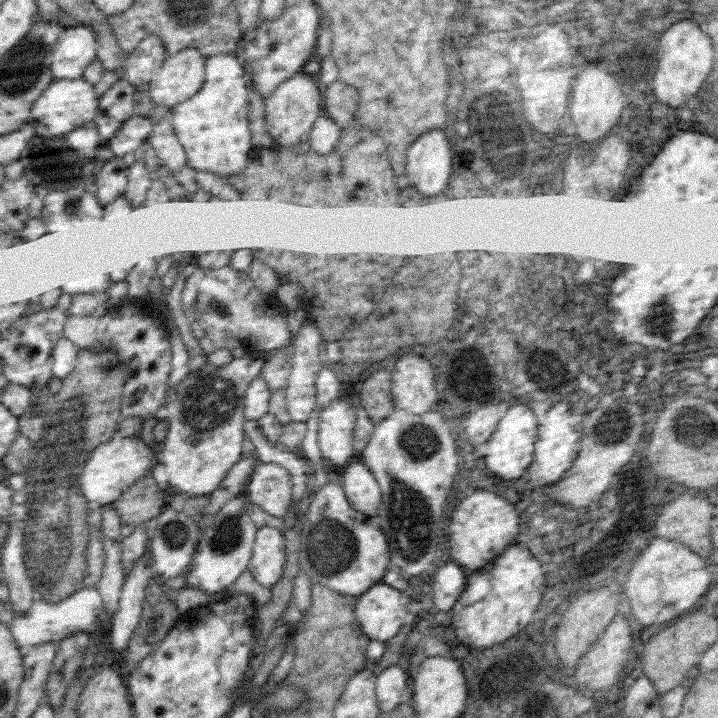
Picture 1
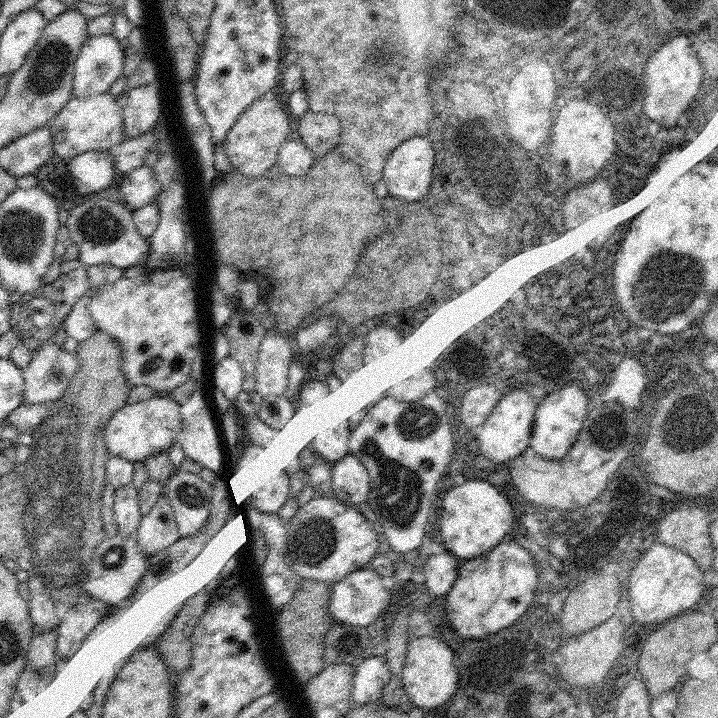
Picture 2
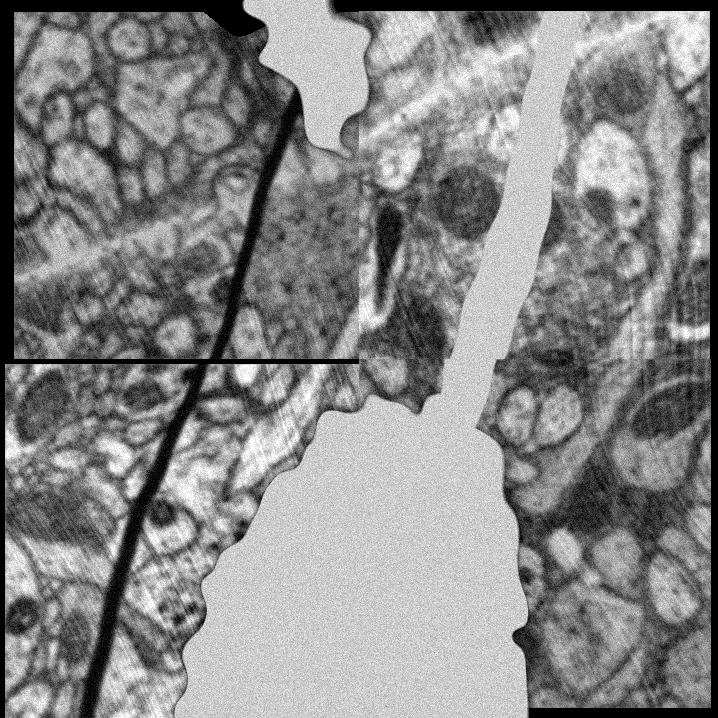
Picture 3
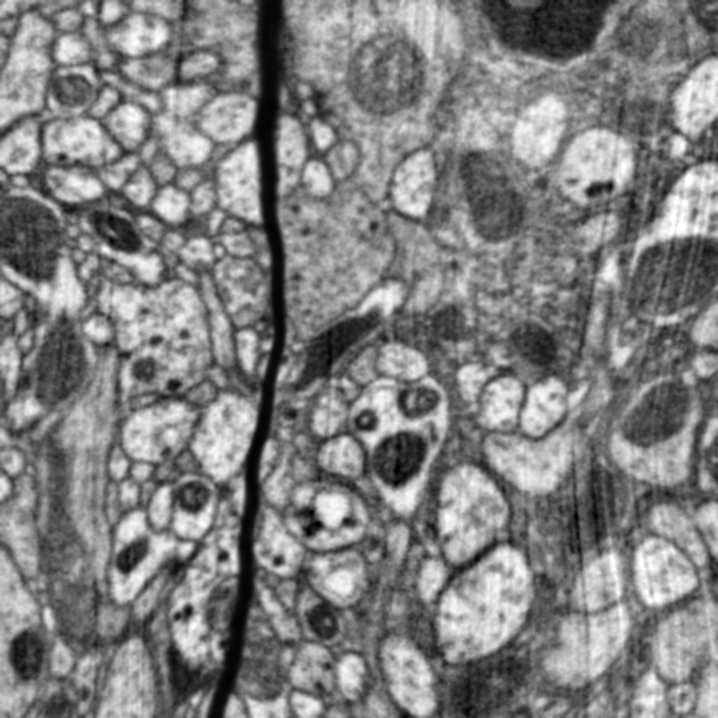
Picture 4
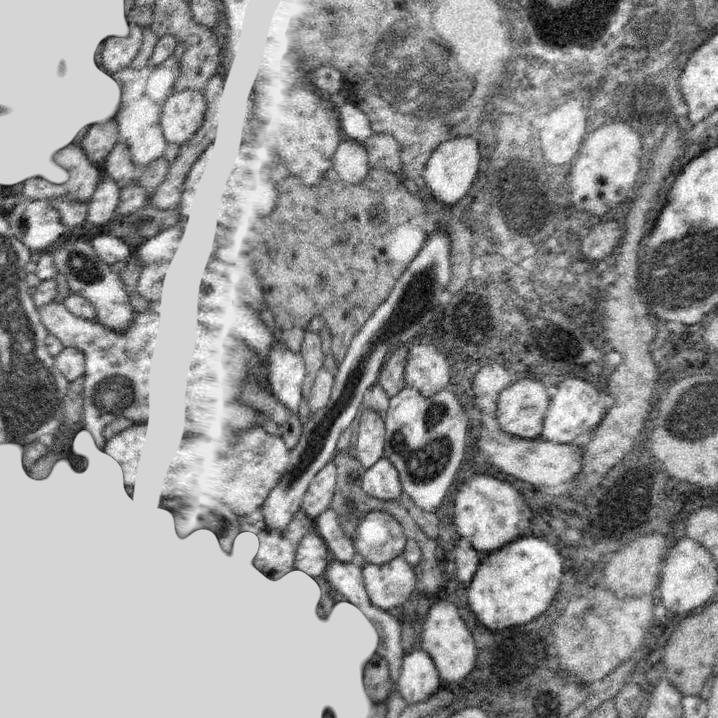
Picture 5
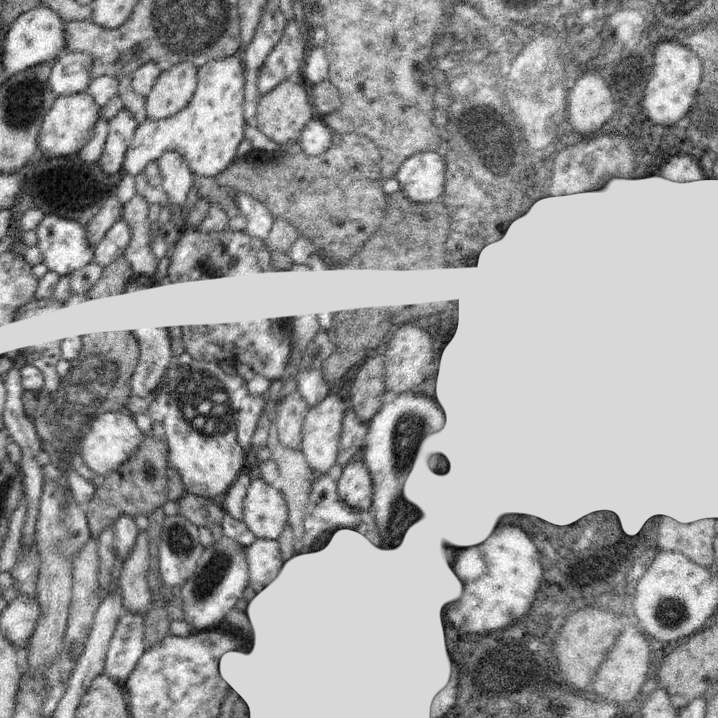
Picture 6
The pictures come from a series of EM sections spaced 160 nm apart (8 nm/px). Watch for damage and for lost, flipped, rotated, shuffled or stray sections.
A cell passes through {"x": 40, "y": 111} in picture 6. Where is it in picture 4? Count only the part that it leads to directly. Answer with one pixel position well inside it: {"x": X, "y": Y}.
{"x": 20, "y": 93}

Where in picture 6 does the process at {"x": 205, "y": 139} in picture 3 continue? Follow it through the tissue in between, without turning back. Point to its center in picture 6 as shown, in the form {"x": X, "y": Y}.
{"x": 174, "y": 90}

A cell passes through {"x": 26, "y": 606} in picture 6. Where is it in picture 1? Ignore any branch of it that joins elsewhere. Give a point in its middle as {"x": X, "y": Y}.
{"x": 46, "y": 623}

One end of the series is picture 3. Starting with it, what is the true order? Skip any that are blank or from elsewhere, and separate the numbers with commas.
3, 5, 4, 2, 1, 6

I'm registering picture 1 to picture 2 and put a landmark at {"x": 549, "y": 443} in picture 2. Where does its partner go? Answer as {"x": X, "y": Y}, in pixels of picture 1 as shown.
{"x": 552, "y": 453}

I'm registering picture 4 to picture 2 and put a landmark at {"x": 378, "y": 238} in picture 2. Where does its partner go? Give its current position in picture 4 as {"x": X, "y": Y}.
{"x": 382, "y": 259}

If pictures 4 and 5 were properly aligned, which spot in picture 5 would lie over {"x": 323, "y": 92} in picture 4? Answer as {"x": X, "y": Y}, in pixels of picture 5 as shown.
{"x": 352, "y": 75}

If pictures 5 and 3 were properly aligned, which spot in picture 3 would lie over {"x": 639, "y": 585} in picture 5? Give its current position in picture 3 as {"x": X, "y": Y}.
{"x": 626, "y": 591}

